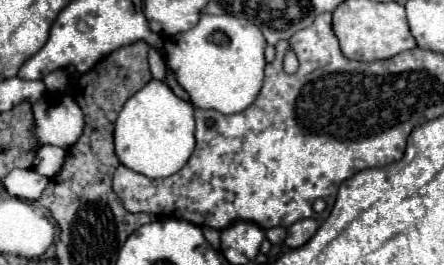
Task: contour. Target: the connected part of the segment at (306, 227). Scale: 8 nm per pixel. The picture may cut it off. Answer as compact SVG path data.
M307 218L307 220L299 220L295 222L289 230L287 230L287 238L285 238L285 244L289 248L299 248L303 246L315 232L317 232L319 224L313 220L313 218Z

